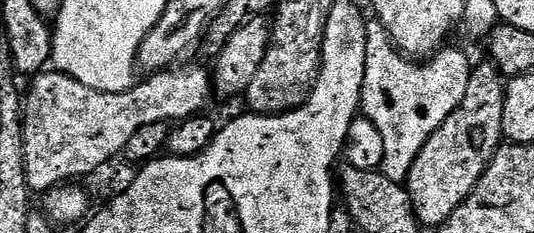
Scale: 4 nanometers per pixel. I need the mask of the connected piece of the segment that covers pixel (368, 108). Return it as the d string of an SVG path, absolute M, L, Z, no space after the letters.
M370 19L365 22L365 25L367 27L366 67L363 69L359 110L363 118L368 119L376 127L382 139L384 153L378 171L392 182L403 184L412 170L414 159L429 141L430 135L461 105L466 89L472 83L474 67L464 52L448 49L449 47L437 50L422 62L409 59L392 44L390 36L380 21Z

